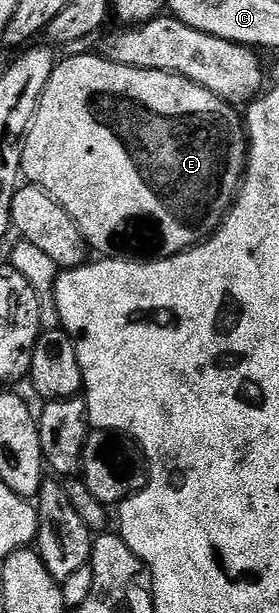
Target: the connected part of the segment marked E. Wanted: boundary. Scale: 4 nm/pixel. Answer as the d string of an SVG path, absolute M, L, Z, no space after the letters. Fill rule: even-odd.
M102 54L95 55L75 55L72 59L56 62L55 72L49 77L49 81L44 87L44 91L39 97L35 107L35 113L28 124L26 134L21 140L21 150L19 153L19 165L21 175L30 186L42 187L69 217L81 229L83 242L88 248L91 247L103 257L115 257L115 239L111 239L111 215L115 215L115 207L119 207L119 215L123 215L123 239L129 238L129 217L131 215L131 243L142 253L147 245L151 245L151 257L166 257L177 255L187 248L195 246L196 243L207 238L208 234L219 226L222 218L231 208L235 201L241 182L241 176L245 170L245 160L247 149L245 146L245 123L240 112L234 106L205 89L197 85L192 79L186 79L183 75L175 75L172 71L150 71L149 69L137 69L136 67L126 67L117 65L112 59L104 59ZM91 123L95 123L95 139L91 139ZM135 211L153 211L145 213L145 227L133 236L133 215Z

